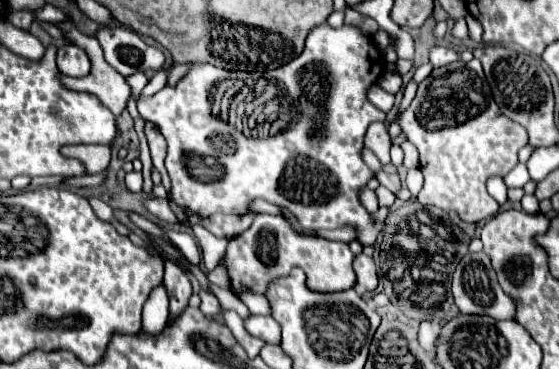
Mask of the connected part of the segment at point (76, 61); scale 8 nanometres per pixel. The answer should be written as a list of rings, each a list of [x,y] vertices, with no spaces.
[[[65,43],[57,49],[57,67],[63,75],[85,77],[91,69],[91,63],[89,63],[87,53],[81,47],[73,43]]]

